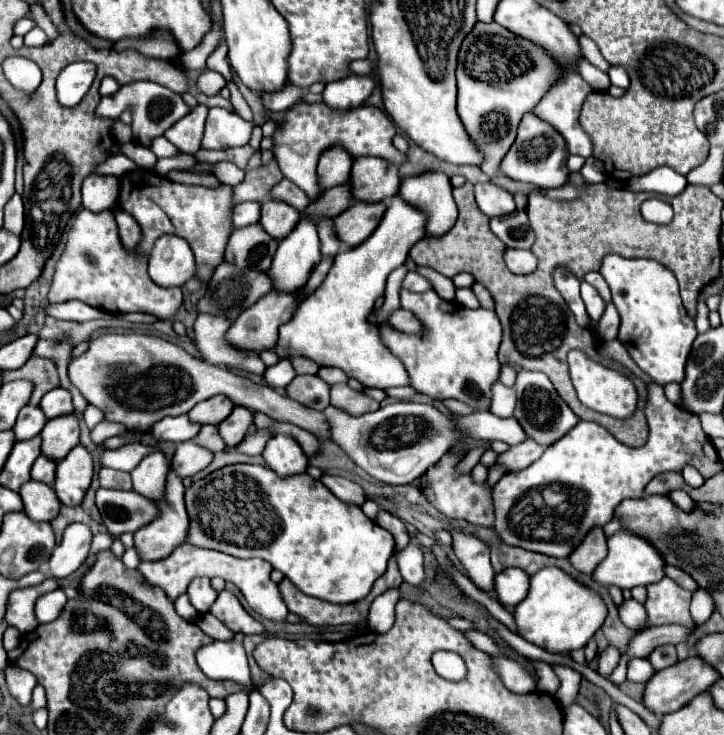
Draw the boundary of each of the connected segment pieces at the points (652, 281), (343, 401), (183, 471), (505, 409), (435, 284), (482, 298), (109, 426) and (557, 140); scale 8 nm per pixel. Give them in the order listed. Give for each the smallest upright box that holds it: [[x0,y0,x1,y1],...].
[[600,254,696,384],[330,384,380,416],[172,440,212,478],[490,382,516,416],[418,266,456,300],[472,282,494,308],[90,422,126,444],[500,112,570,188]]

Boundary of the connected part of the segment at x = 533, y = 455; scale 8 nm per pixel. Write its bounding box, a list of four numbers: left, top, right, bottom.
[496,438,544,472]

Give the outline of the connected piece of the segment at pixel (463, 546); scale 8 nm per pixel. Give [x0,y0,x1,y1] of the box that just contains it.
[452,532,495,594]

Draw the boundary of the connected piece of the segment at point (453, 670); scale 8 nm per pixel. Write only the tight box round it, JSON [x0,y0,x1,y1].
[432,652,466,680]

